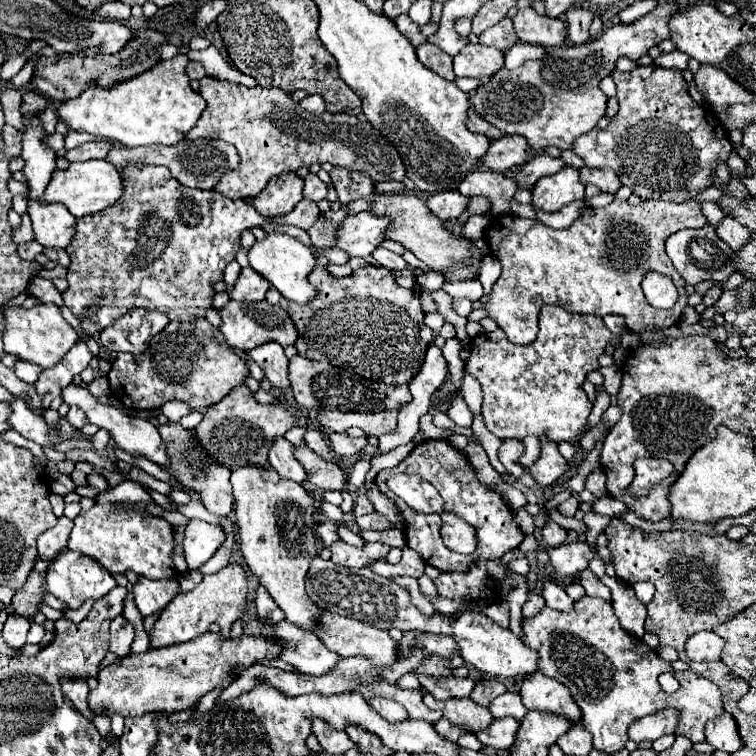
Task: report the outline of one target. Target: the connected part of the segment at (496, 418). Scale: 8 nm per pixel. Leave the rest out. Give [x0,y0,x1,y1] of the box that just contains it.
[465,306,621,442]

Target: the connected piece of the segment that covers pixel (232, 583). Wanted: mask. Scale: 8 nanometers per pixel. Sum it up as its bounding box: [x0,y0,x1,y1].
[151,562,247,648]

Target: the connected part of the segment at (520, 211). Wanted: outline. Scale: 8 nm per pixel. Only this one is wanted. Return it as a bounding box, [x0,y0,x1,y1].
[511,200,539,222]

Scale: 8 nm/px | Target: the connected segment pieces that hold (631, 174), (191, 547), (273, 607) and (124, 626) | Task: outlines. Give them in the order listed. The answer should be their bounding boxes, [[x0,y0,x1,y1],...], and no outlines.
[[573,66,733,202],[183,518,225,570],[255,586,285,626],[109,616,135,656]]

